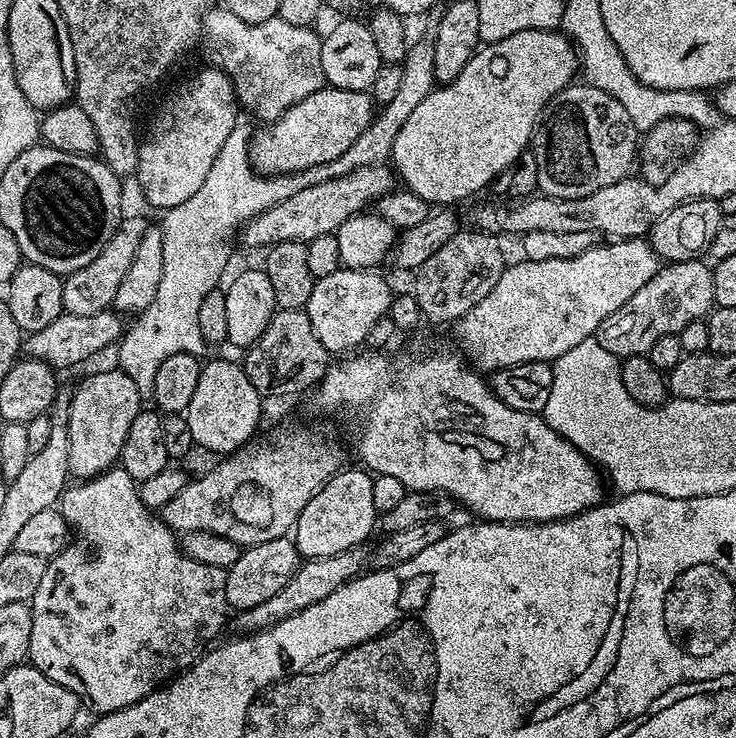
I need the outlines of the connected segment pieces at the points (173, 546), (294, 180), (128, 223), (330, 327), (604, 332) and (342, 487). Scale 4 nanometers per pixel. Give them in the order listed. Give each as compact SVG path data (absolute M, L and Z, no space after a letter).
M113 466L102 475L92 477L91 480L69 483L60 496L58 511L64 515L69 529L74 533L74 539L57 556L48 560L46 574L42 574L42 582L38 582L38 590L30 602L32 625L27 663L42 674L46 674L50 682L58 682L58 686L66 686L66 690L79 696L87 707L89 704L94 710L93 713L117 712L126 706L134 706L134 702L146 698L165 682L171 681L177 674L191 668L205 649L217 639L215 636L224 628L224 619L230 616L226 602L226 571L218 566L202 566L202 562L194 562L186 555L180 548L177 533L166 527L159 515L140 501L138 481L130 478L130 474L126 474L126 470L119 466Z
M420 40L411 45L402 61L402 83L398 89L398 94L390 98L390 102L383 105L373 115L372 125L342 154L342 158L334 158L334 162L320 164L316 168L307 168L305 172L295 172L289 176L261 176L260 173L252 169L250 154L248 153L248 142L252 138L253 129L247 128L244 122L237 123L234 130L230 130L230 138L218 150L218 158L214 158L214 166L210 166L206 173L206 182L202 182L198 189L182 206L174 206L163 213L164 221L158 224L162 234L162 278L158 282L158 291L154 302L146 306L146 310L140 313L131 321L130 327L118 341L120 348L119 371L126 373L133 381L134 386L138 386L138 394L142 398L151 397L154 390L154 378L158 375L158 366L166 362L166 358L172 357L179 352L188 352L191 356L203 357L206 345L202 338L202 330L198 330L198 306L202 306L202 298L206 294L217 291L220 275L228 268L228 259L232 256L231 240L237 239L238 233L243 229L249 220L255 216L261 216L270 206L278 206L278 202L283 202L285 198L290 198L298 194L311 184L322 183L323 180L333 180L336 176L345 176L362 166L385 163L391 157L394 138L398 138L398 130L402 130L406 118L410 118L410 113L422 103L422 98L426 98L432 93L434 85L437 83L434 74L434 46L432 40Z
M132 216L121 219L120 224L114 230L110 242L102 246L102 254L77 272L71 272L63 277L62 302L64 311L70 314L98 314L112 308L114 294L118 294L118 286L122 286L122 278L126 278L126 270L130 270L130 264L134 259L134 252L138 250L138 242L142 242L142 234L146 227L146 221L140 216Z
M342 266L334 274L326 274L326 278L316 281L306 311L310 326L314 326L314 334L318 334L318 342L326 346L329 354L348 354L356 350L351 348L361 347L374 324L387 316L394 289L388 285L387 278L378 273L379 271L366 268Z
M703 259L661 267L660 272L610 318L598 326L594 339L617 358L643 356L663 336L679 336L690 322L703 320L716 303L716 277Z
M345 467L331 476L322 490L318 490L318 494L306 502L302 514L298 514L294 539L304 560L330 558L330 554L342 554L351 548L359 548L371 534L372 527L377 527L373 473L363 467L355 467Z

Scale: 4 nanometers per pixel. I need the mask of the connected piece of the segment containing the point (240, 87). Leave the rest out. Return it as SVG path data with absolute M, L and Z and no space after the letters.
M212 6L204 13L202 36L212 43L220 59L219 67L234 86L239 107L257 116L260 122L271 122L283 116L290 106L325 87L320 65L322 36L316 31L315 27L290 26L279 15L266 18L266 22L247 24L223 6Z

